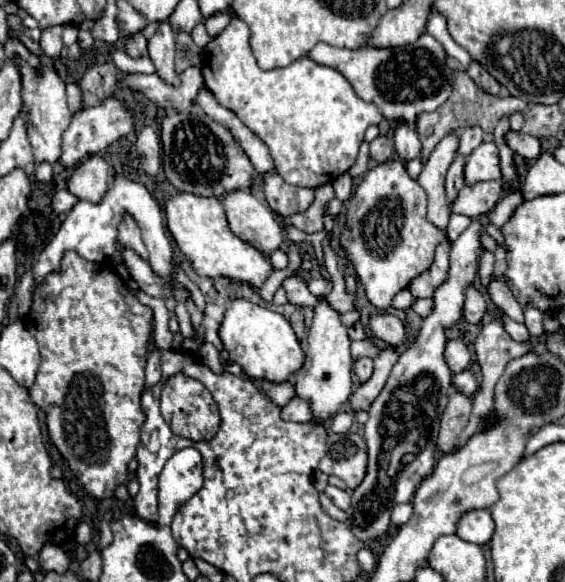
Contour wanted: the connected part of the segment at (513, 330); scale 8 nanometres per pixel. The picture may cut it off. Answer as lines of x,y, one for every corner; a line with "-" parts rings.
501,311
501,321
503,321
505,331
507,331
509,335
515,335
515,339
523,339
523,335
529,335
529,331
527,331
527,327
525,327
523,323
513,321
513,319
507,317
503,311

